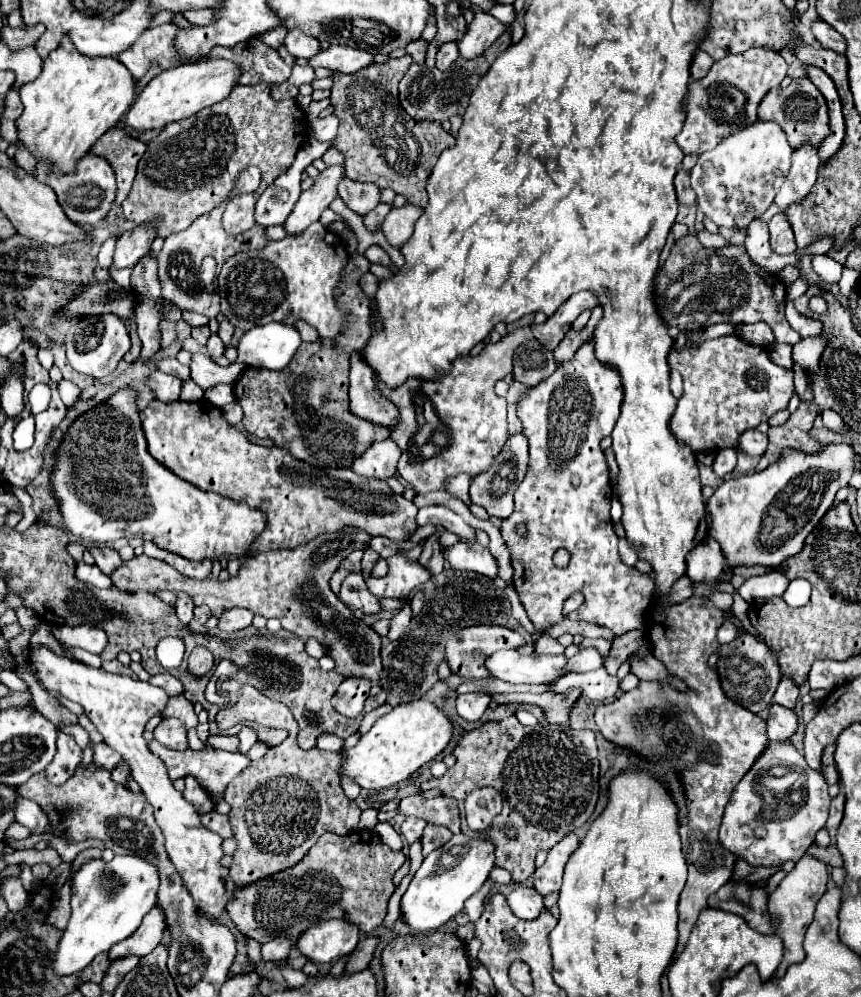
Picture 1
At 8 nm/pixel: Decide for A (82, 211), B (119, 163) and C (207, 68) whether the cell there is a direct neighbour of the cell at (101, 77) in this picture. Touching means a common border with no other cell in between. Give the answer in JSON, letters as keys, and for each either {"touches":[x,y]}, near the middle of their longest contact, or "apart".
{"A":{"touches":[70,173]},"B":{"touches":[100,139]},"C":{"touches":[126,112]}}

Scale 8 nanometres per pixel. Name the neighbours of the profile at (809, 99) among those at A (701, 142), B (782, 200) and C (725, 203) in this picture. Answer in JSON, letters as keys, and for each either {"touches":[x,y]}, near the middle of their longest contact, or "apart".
{"A":{"touches":[761,100]},"B":{"touches":[806,141]},"C":{"touches":[781,128]}}

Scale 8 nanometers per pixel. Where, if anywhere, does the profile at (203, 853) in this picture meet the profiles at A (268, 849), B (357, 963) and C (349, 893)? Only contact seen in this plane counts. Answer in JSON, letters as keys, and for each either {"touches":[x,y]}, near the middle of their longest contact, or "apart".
{"A":{"touches":[230,877]},"B":"apart","C":{"touches":[230,898]}}

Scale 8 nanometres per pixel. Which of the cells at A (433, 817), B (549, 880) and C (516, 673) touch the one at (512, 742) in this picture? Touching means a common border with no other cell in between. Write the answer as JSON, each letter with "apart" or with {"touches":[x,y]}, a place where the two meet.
{"A":{"touches":[455,800]},"B":{"touches":[560,840]},"C":"apart"}

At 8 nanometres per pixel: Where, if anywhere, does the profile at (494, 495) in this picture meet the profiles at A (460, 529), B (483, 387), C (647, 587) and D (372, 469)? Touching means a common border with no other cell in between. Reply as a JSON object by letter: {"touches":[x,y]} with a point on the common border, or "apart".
{"A":"apart","B":{"touches":[494,460]},"C":{"touches":[523,477]},"D":"apart"}

